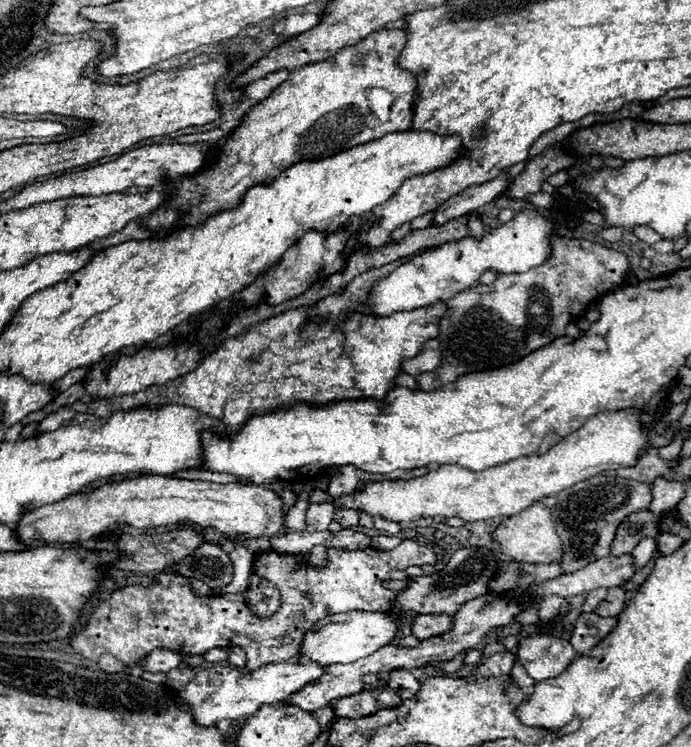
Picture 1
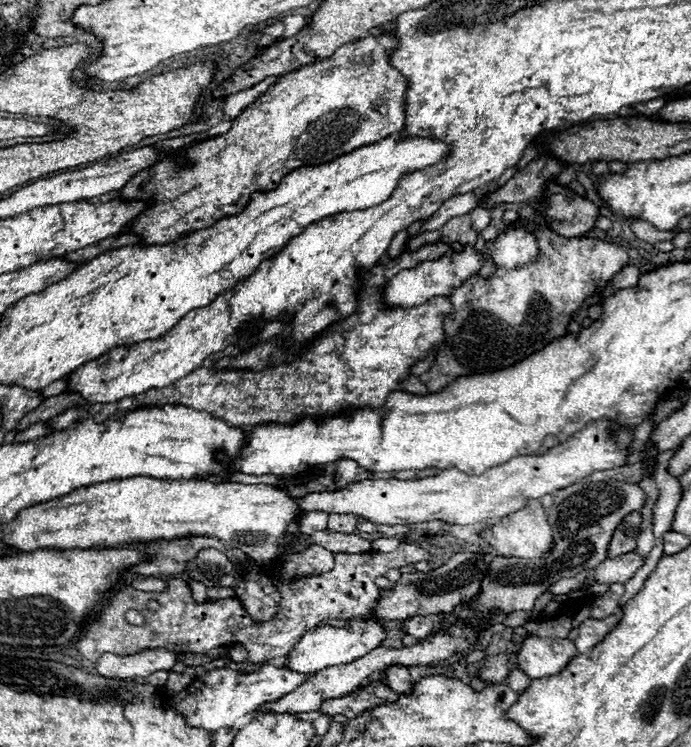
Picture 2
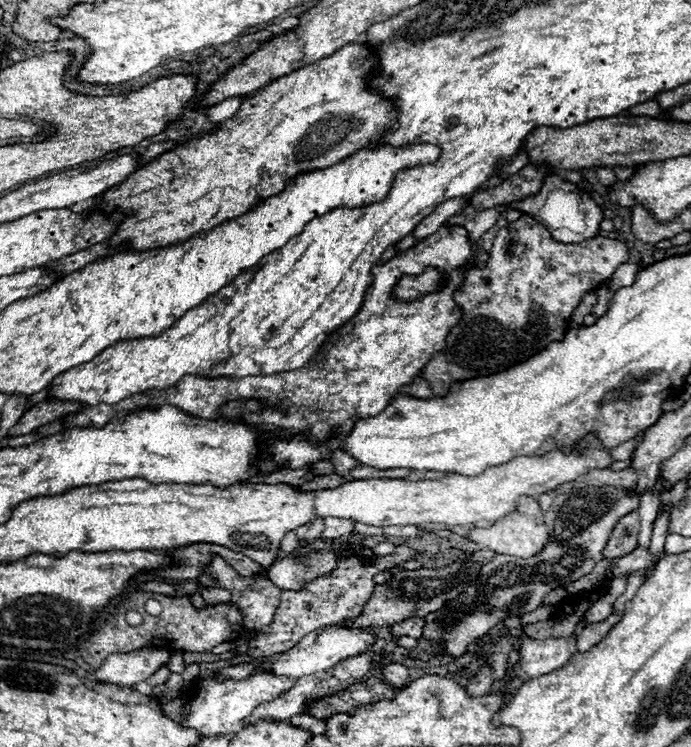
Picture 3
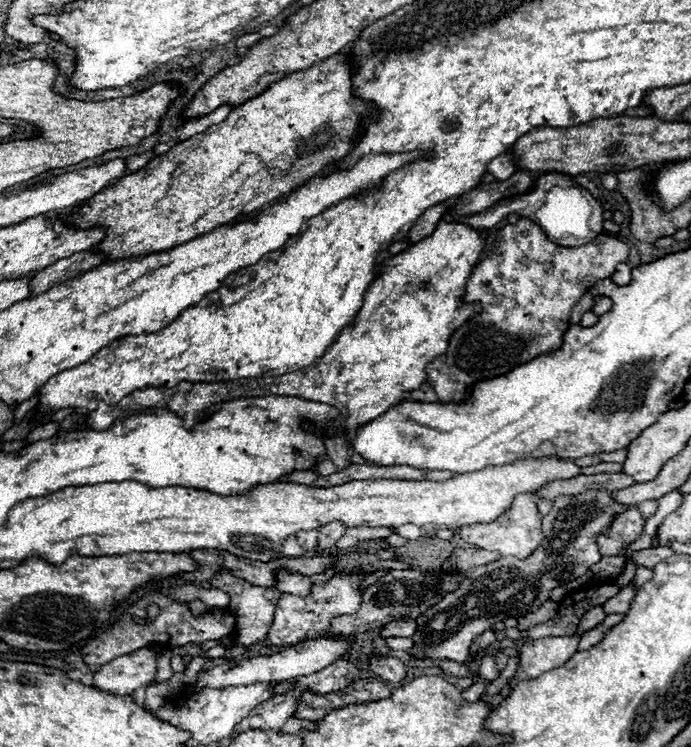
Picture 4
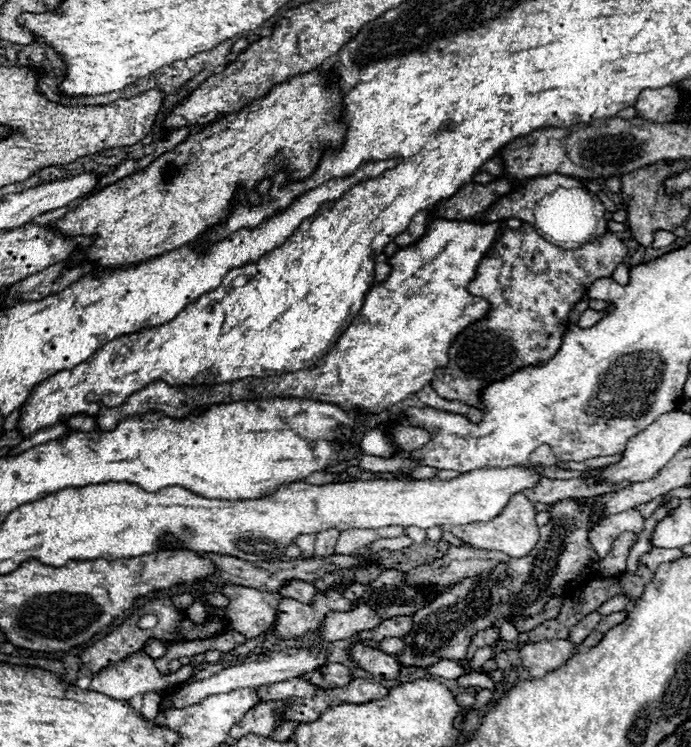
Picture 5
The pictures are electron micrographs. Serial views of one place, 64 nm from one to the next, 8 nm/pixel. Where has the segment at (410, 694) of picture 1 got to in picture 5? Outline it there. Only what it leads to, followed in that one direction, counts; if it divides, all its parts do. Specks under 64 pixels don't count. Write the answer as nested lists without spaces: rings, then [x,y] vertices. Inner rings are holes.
[[[356,644],[352,650],[352,658],[358,662],[360,668],[364,668],[372,676],[380,676],[384,680],[396,680],[402,666],[394,656],[388,656],[380,650]]]

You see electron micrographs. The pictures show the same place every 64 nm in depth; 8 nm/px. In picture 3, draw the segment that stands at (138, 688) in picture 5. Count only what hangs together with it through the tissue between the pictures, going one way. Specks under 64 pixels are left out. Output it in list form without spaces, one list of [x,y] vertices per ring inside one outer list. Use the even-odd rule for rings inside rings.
[[[142,648],[132,654],[110,654],[102,666],[94,672],[96,680],[112,682],[118,686],[136,686],[142,680],[148,680],[160,667],[168,665],[171,653],[164,648]]]

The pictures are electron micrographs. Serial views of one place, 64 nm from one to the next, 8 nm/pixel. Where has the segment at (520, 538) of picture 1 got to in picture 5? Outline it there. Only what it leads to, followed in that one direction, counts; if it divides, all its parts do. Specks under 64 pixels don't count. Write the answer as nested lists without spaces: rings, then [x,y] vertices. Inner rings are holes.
[[[516,494],[516,498],[512,498],[512,502],[508,502],[508,506],[492,522],[472,522],[464,526],[454,526],[452,534],[474,548],[498,550],[512,558],[524,558],[540,540],[534,504],[524,494]]]

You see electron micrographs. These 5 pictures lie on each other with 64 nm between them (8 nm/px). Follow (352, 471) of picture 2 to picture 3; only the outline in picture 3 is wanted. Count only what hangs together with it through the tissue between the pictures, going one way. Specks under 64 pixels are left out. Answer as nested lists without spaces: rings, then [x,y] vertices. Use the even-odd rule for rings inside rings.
[[[334,452],[332,454],[332,464],[336,466],[336,474],[338,476],[348,476],[350,470],[354,470],[358,466],[358,462],[352,460],[352,456],[348,456],[344,452]]]

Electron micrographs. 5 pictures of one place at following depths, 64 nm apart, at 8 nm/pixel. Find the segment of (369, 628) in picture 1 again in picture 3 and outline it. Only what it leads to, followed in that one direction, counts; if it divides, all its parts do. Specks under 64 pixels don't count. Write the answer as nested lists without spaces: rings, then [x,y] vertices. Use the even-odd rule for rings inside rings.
[[[332,624],[324,626],[322,632],[310,632],[306,634],[292,650],[284,652],[278,662],[270,664],[270,670],[280,674],[280,676],[290,676],[290,678],[300,678],[306,674],[322,672],[346,658],[354,658],[358,654],[364,654],[370,650],[370,646],[376,642],[376,634],[372,630],[358,630],[358,628],[346,628],[342,624]]]

